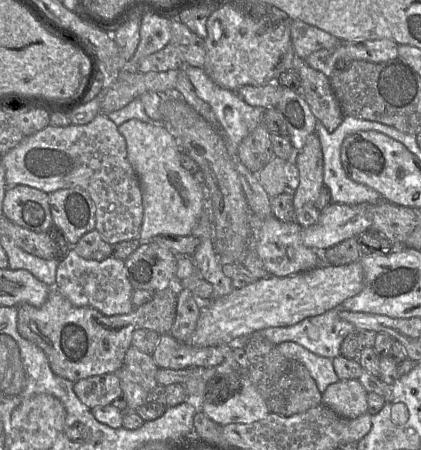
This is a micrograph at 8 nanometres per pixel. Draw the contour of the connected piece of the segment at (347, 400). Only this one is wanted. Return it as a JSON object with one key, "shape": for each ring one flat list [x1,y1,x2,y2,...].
{"shape":[[339,379,321,394,321,403,342,418,355,419,367,413,367,395,358,380]]}

